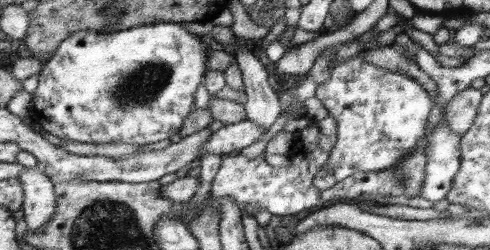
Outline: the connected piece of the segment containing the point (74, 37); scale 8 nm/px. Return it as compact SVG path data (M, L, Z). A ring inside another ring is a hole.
M161 22L155 25L137 26L116 32L105 32L104 30L76 32L60 43L55 54L50 57L50 60L44 62L42 72L39 74L36 91L31 94L33 97L29 116L33 123L42 126L51 135L59 139L75 141L76 143L90 145L118 143L142 147L146 144L170 139L172 134L178 134L180 126L184 124L188 114L194 110L194 106L192 106L194 104L194 94L196 94L196 88L200 86L200 82L205 79L204 74L207 74L206 70L209 70L211 51L210 45L202 40L202 36L198 38L198 35L189 32L181 23Z

